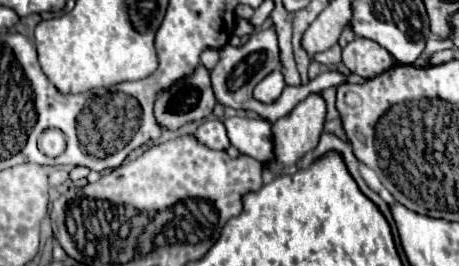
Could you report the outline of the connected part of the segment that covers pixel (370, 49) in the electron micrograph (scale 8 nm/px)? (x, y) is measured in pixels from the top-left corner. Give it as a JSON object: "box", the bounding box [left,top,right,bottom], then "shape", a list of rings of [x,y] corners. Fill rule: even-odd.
{"box":[342,38,394,78],"shape":[[[366,38],[352,40],[342,50],[342,62],[350,72],[364,78],[374,78],[394,66],[394,58],[390,56],[390,52],[380,48],[380,44],[376,44],[374,40]]]}

